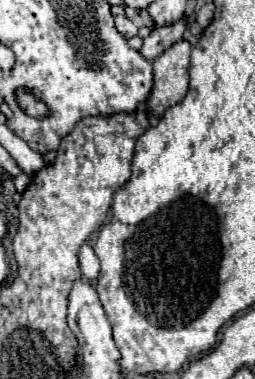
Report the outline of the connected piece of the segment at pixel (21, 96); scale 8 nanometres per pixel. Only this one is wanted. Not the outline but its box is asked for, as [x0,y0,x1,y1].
[16,92,48,118]

